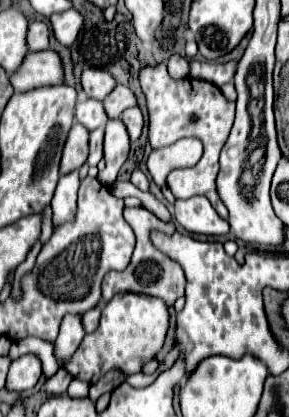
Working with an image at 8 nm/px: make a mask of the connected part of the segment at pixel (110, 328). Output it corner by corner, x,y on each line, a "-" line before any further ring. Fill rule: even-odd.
117,294
111,302
105,304
99,328
83,338
81,346
77,348
65,370
73,378
89,384
99,382
109,372
141,372
151,358
157,358
161,354
169,332
169,320
169,306
161,298
145,294

